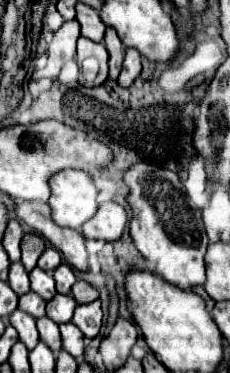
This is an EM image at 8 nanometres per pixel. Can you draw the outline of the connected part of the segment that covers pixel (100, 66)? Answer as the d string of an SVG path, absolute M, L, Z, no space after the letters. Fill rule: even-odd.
M79 37L75 61L79 65L79 83L83 87L99 87L107 79L107 49L87 37Z

